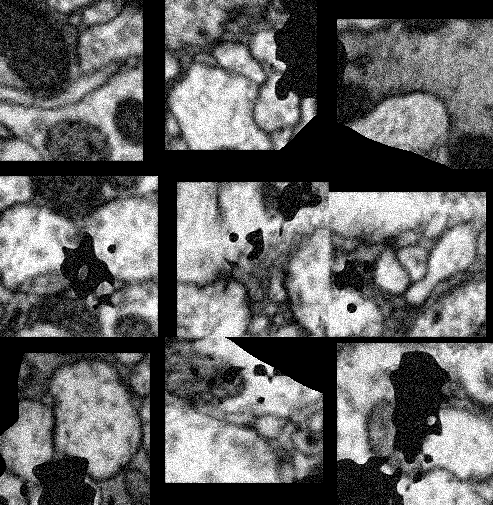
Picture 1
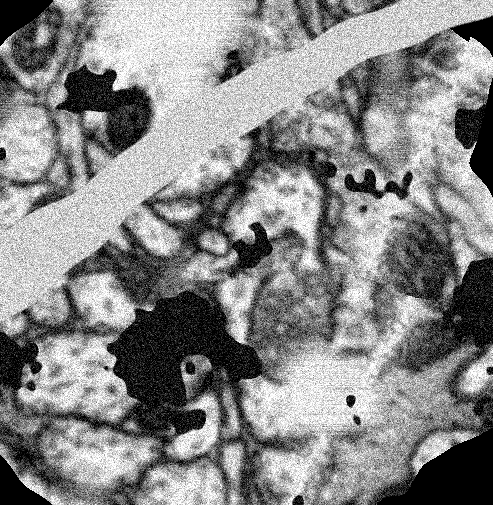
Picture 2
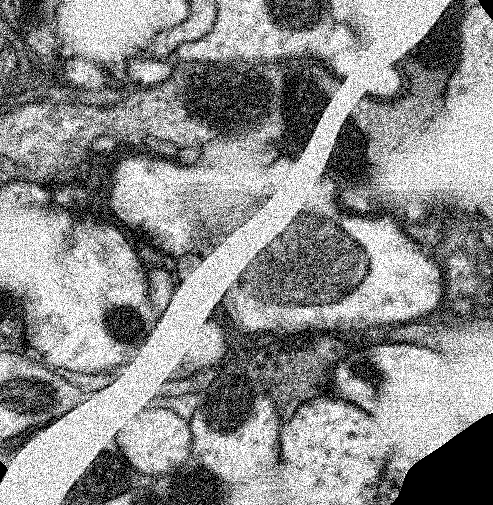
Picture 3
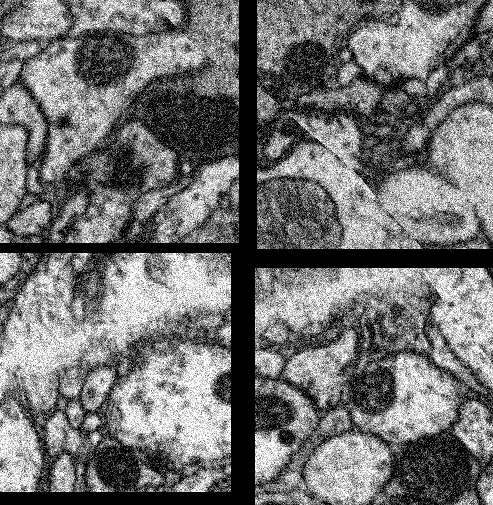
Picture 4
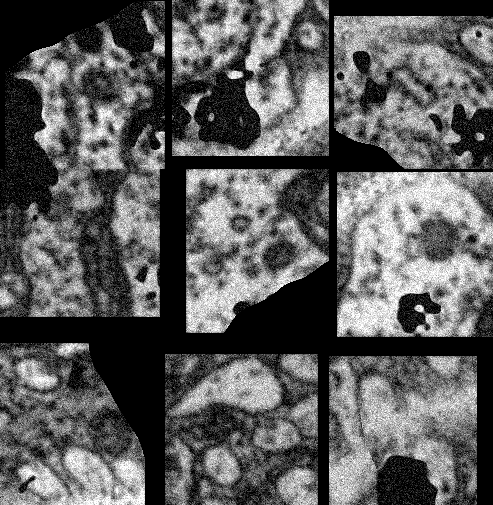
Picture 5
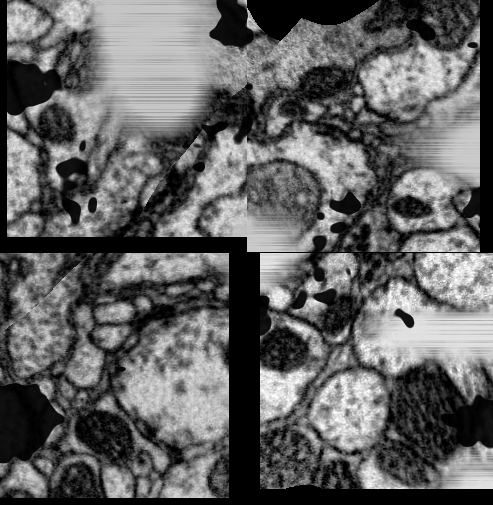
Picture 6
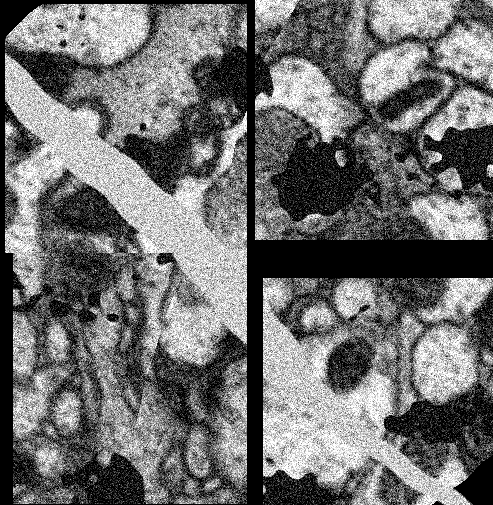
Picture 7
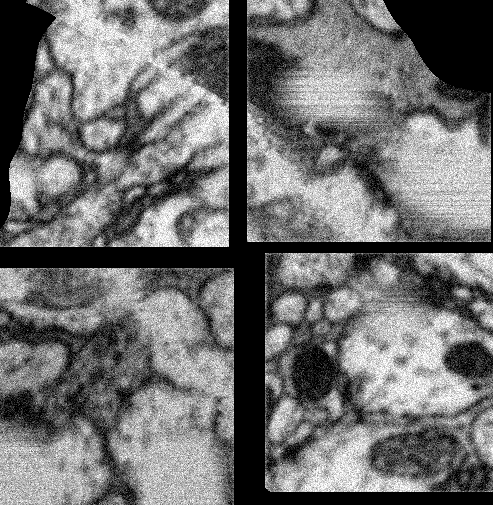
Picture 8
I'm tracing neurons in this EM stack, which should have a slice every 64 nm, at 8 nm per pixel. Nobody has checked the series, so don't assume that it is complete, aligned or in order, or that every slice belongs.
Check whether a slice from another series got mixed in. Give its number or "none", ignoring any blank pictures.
5

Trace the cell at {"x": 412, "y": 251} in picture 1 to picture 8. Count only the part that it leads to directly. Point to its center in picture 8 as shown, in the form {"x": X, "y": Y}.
{"x": 366, "y": 286}

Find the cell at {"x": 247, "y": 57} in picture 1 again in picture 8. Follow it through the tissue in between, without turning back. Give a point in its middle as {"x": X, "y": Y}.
{"x": 102, "y": 135}

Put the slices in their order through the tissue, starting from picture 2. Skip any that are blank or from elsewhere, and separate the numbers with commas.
2, 3, 7, 4, 8, 6, 1

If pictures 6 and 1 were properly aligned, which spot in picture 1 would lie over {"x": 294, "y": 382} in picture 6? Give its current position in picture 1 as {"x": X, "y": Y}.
{"x": 151, "y": 306}

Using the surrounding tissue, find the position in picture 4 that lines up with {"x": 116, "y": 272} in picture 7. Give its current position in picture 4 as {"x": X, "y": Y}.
{"x": 148, "y": 191}

